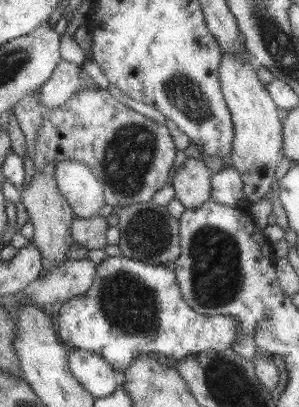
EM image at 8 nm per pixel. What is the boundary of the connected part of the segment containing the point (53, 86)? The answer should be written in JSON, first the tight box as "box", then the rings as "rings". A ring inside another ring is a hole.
{"box":[37,59,99,107],"rings":[[[59,59],[51,77],[41,84],[37,99],[43,107],[60,107],[71,95],[82,90],[99,89],[79,65]]]}

